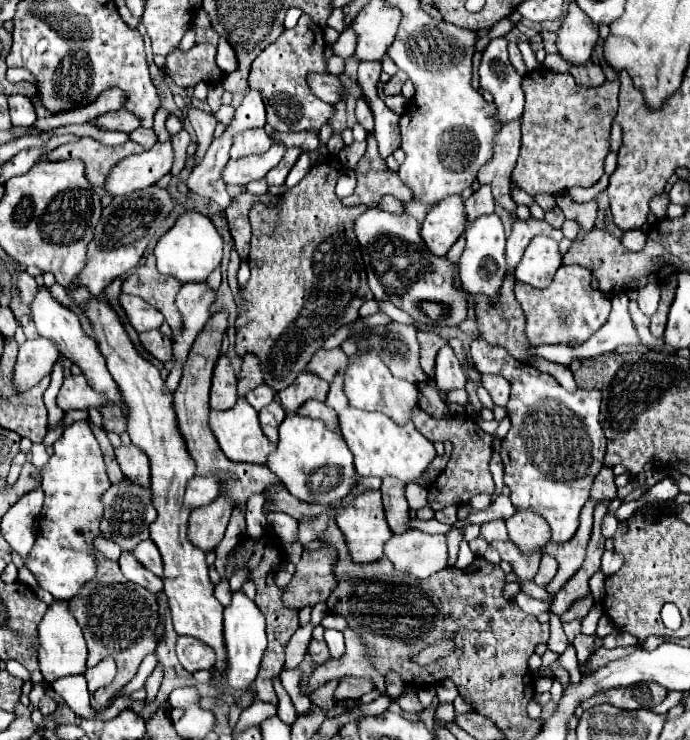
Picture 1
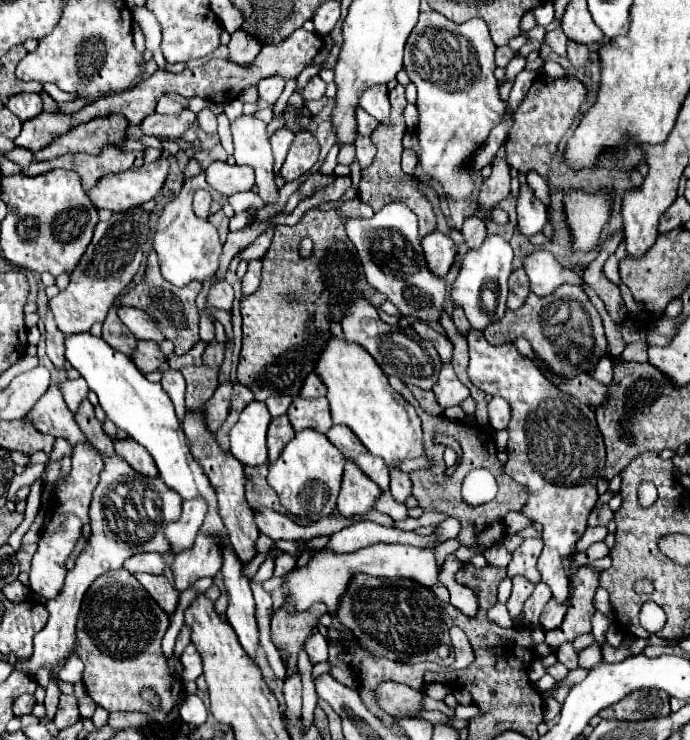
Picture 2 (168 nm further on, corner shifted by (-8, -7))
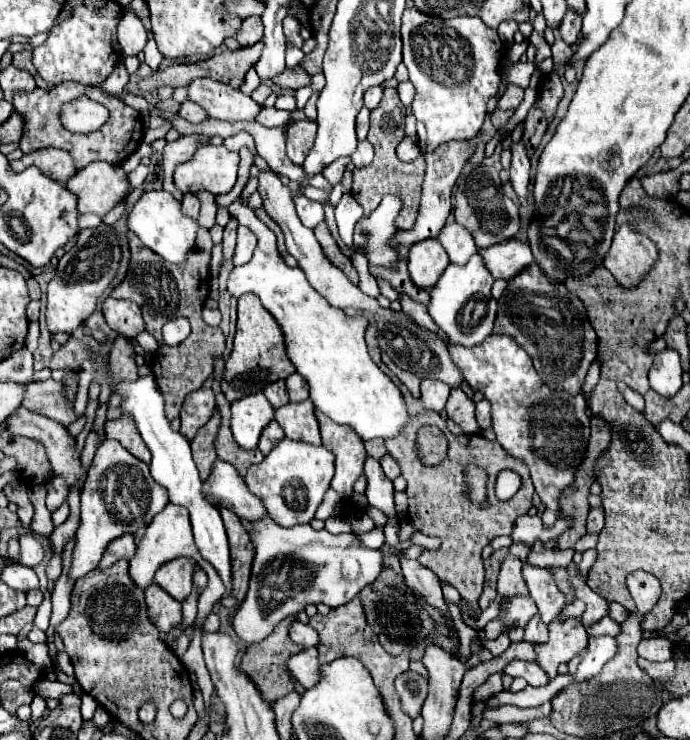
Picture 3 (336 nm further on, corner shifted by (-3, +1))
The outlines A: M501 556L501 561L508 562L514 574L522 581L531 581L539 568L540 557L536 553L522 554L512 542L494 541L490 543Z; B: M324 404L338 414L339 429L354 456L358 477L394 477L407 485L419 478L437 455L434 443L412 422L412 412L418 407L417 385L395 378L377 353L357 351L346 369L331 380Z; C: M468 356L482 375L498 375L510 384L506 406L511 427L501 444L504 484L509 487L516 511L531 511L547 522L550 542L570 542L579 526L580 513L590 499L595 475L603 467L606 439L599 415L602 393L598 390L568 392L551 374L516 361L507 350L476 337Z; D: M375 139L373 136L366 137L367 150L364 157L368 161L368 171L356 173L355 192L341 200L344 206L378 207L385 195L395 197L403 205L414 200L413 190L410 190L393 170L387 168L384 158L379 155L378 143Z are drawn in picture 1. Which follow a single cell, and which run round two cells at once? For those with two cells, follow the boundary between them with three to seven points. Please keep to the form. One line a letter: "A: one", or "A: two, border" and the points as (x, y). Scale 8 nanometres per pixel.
A: one
B: two, border (345, 369), (343, 391), (352, 406), (384, 413), (398, 422), (411, 419)
C: one
D: one

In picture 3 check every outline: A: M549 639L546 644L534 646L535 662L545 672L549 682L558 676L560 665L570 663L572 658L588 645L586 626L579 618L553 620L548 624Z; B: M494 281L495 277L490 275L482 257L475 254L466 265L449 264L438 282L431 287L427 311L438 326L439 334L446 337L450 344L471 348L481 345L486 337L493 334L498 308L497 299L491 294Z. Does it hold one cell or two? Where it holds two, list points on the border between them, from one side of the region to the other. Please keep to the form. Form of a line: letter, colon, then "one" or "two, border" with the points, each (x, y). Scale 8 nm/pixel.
A: one
B: one

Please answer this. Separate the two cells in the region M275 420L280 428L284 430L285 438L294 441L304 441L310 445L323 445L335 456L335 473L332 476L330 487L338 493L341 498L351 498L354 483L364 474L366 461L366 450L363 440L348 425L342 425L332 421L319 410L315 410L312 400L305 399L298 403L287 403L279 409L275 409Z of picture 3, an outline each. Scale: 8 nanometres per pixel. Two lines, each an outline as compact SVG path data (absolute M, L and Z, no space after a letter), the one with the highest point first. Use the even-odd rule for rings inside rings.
M310 398L298 403L289 402L275 409L275 420L284 430L285 438L304 441L315 446L321 445L320 430L314 410Z
M314 410L320 430L321 444L335 456L335 473L330 487L341 498L351 498L354 483L364 474L366 450L363 440L348 425L332 421Z

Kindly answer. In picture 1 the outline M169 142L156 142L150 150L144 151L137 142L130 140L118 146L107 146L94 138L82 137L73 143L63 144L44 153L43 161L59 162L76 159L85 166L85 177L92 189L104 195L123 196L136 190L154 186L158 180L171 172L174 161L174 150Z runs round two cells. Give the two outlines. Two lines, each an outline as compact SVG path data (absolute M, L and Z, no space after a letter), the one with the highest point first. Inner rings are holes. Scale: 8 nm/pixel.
M82 137L73 143L63 144L44 153L43 161L59 162L76 159L85 166L85 177L91 183L92 189L101 190L106 182L111 167L126 156L143 152L142 146L130 140L118 146L107 146L94 138Z
M156 142L150 150L126 156L111 167L101 194L123 196L136 190L154 186L171 172L174 150L169 142Z

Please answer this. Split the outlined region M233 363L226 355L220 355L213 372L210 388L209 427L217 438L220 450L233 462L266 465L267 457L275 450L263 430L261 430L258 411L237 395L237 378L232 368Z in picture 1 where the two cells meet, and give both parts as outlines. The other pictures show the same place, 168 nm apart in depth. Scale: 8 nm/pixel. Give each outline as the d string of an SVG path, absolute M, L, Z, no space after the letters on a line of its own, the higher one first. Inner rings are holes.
M220 355L216 362L210 388L211 411L230 409L240 398L237 395L237 378L232 365L226 355Z
M240 397L230 409L210 411L209 427L217 438L220 450L233 462L266 465L268 455L276 448L261 430L258 411L244 397Z

